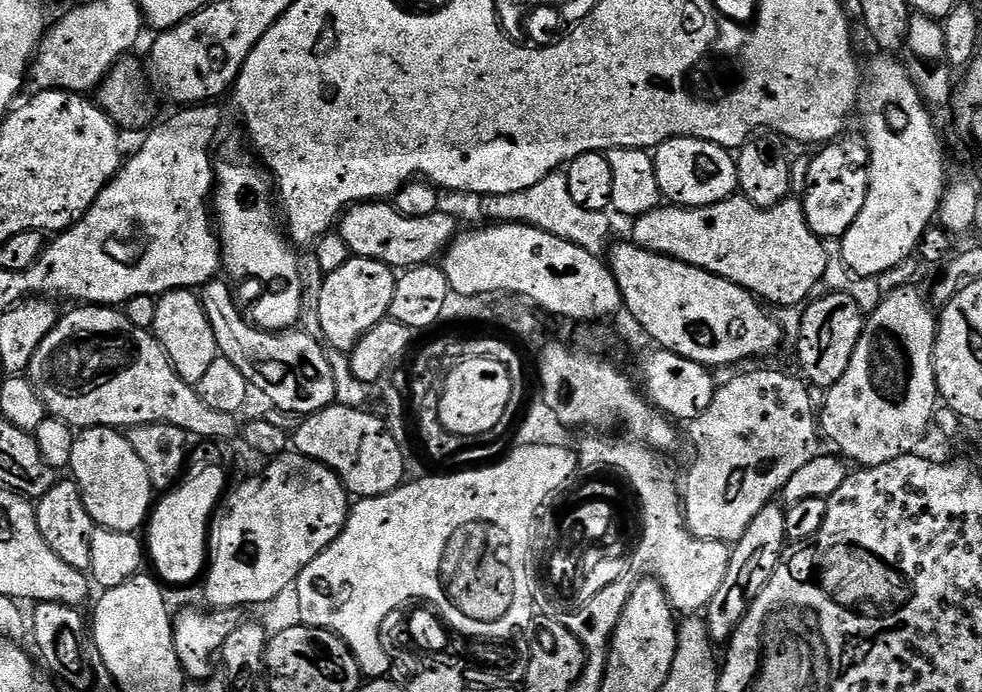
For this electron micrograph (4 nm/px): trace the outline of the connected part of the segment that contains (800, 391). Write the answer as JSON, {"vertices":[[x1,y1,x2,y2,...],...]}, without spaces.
{"vertices":[[761,368,717,387,714,402,710,402,706,414,690,424,696,457,684,484,687,535,695,540,721,540,723,544,735,545,742,534,746,534,746,526,758,518,764,505,773,503,778,494,783,493,786,482,794,478,794,473,818,455,822,432,818,427,817,409,816,412,812,409,811,394,803,379,795,380,782,372]]}

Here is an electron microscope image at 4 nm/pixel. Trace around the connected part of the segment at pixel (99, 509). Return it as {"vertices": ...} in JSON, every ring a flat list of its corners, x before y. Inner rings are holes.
{"vertices":[[115,428,83,429,74,442,74,454,70,454,70,476,80,487,93,525,115,532,136,532,145,527,154,504,152,479,123,431]]}

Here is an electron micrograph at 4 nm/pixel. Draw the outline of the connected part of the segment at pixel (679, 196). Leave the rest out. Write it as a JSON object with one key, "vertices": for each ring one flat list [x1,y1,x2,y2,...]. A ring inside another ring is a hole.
{"vertices":[[671,136,654,149,656,181,661,197,682,208,705,208,737,195,740,183,736,156,714,142,693,136]]}

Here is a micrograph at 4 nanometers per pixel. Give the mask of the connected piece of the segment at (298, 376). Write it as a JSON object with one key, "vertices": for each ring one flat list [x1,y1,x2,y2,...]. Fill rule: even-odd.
{"vertices":[[217,278,203,285,200,304,210,318,219,355,224,356,248,379,269,401,271,407,297,412,301,417,321,412,335,401,334,370,325,345,315,335,307,336,301,330,286,332,265,332,240,317,232,292],[325,352,325,353,324,353]]}

